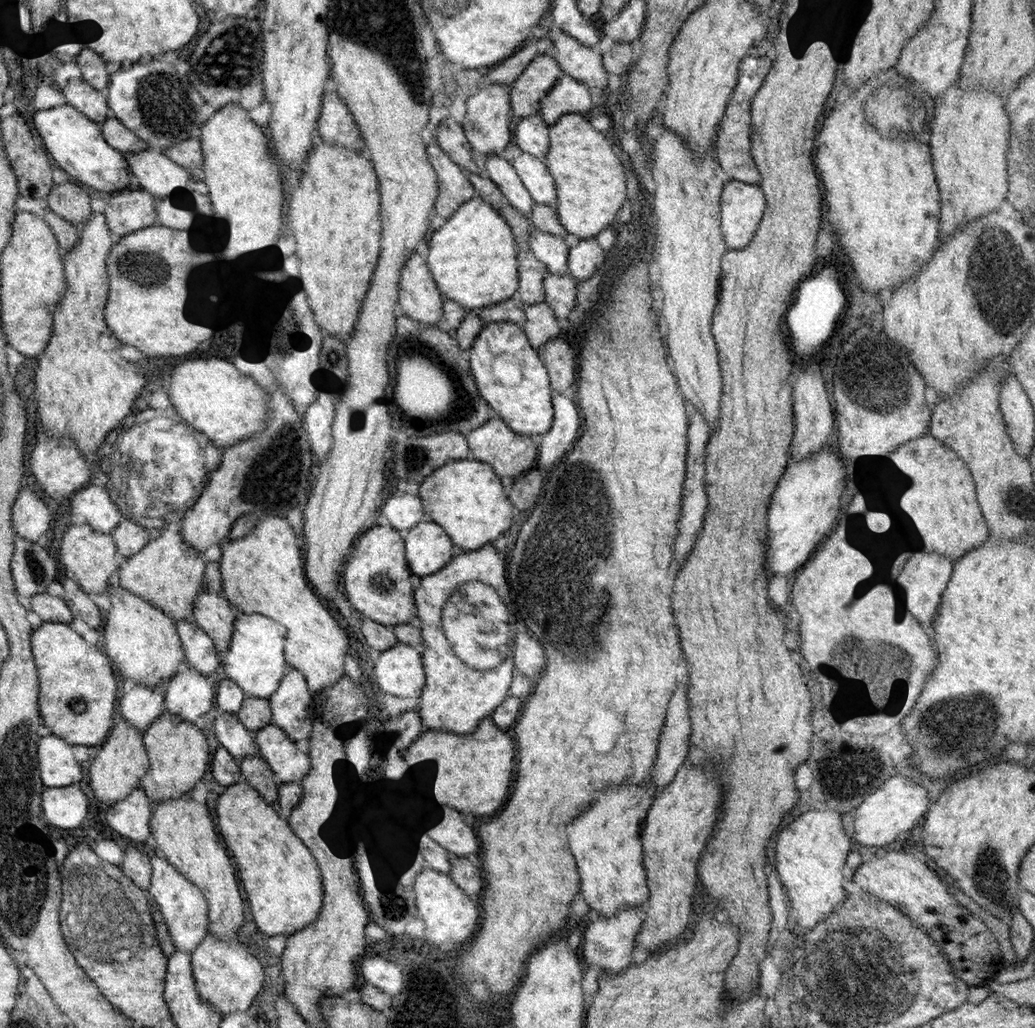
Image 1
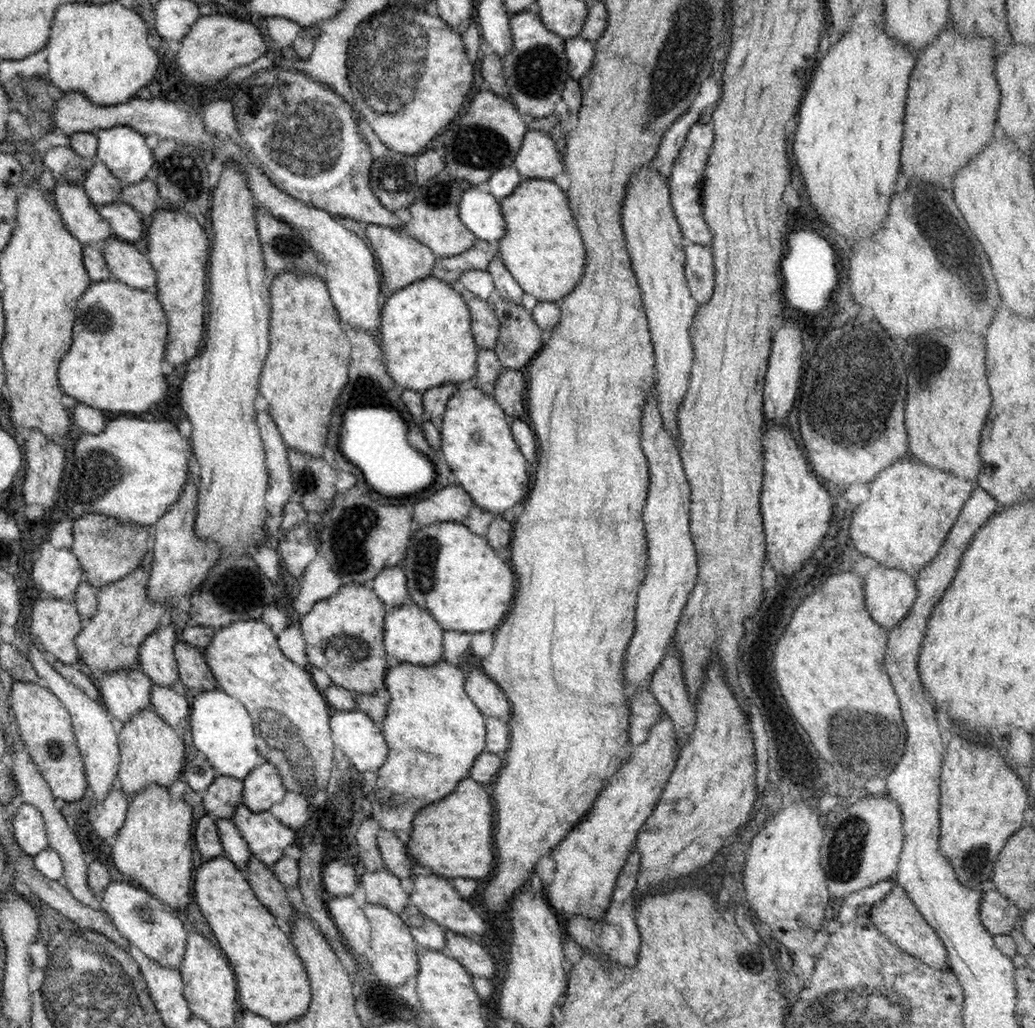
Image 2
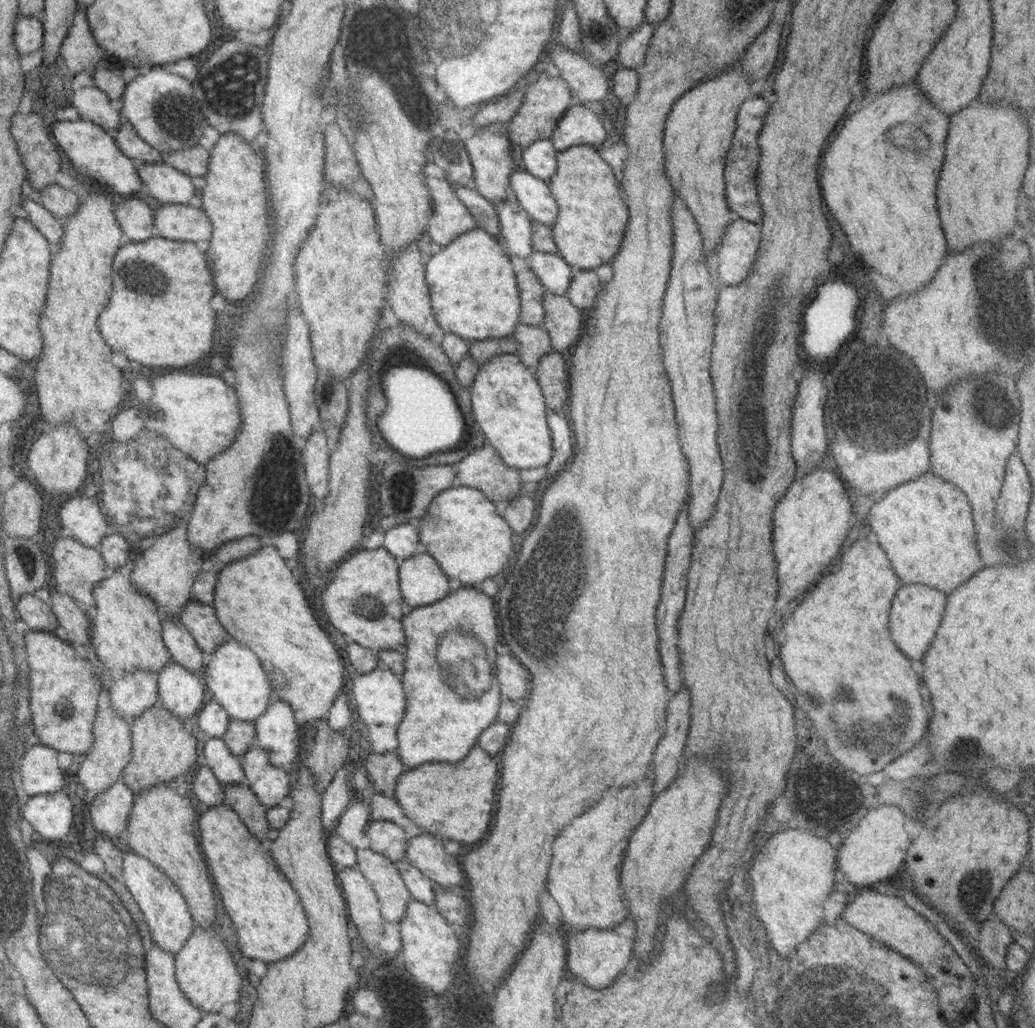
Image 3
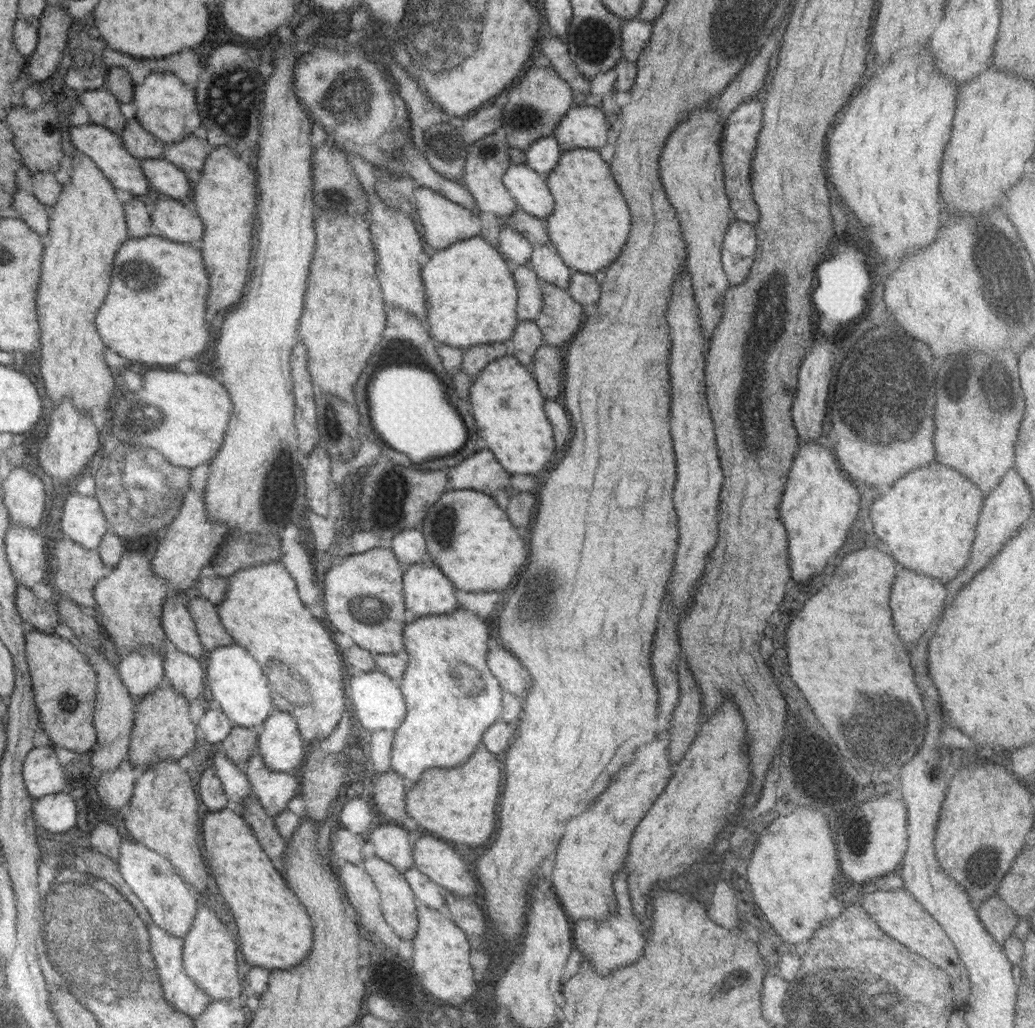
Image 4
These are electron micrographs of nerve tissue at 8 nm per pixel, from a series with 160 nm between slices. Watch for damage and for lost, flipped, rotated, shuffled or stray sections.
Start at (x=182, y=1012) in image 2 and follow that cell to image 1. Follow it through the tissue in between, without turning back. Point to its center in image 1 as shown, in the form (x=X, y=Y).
(x=199, y=1022)

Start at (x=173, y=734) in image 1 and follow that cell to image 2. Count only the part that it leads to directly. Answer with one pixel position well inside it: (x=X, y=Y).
(x=152, y=751)

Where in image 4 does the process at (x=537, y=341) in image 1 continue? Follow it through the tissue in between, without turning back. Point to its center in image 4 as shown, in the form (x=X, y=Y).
(x=527, y=338)

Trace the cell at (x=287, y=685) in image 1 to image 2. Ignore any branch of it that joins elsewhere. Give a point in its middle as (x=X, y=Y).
(x=263, y=789)

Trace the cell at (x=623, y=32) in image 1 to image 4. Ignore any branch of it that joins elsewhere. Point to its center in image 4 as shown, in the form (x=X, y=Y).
(x=635, y=33)

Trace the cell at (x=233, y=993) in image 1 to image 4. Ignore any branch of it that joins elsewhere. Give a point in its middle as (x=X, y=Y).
(x=210, y=952)

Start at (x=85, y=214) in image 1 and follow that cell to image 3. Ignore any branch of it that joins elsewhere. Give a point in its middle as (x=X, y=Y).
(x=62, y=203)

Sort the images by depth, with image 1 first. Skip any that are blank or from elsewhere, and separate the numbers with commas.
1, 3, 4, 2

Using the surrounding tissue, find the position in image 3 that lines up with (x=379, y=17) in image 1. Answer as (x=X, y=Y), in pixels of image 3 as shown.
(x=390, y=39)

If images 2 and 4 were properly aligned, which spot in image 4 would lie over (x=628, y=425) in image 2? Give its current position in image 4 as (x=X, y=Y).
(x=661, y=402)

